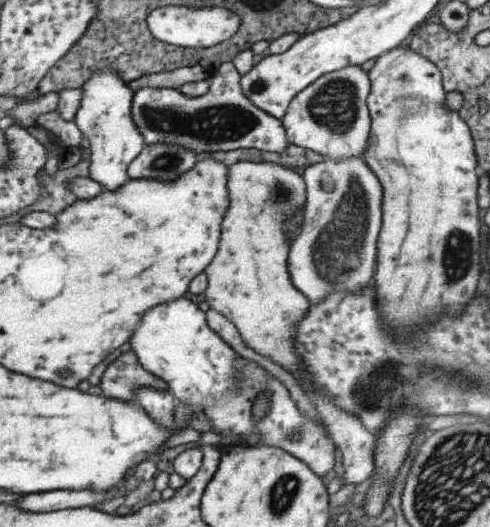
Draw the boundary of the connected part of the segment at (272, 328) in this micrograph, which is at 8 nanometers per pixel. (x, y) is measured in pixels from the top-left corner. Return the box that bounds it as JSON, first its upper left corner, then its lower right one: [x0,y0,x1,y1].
[205,161,310,379]

